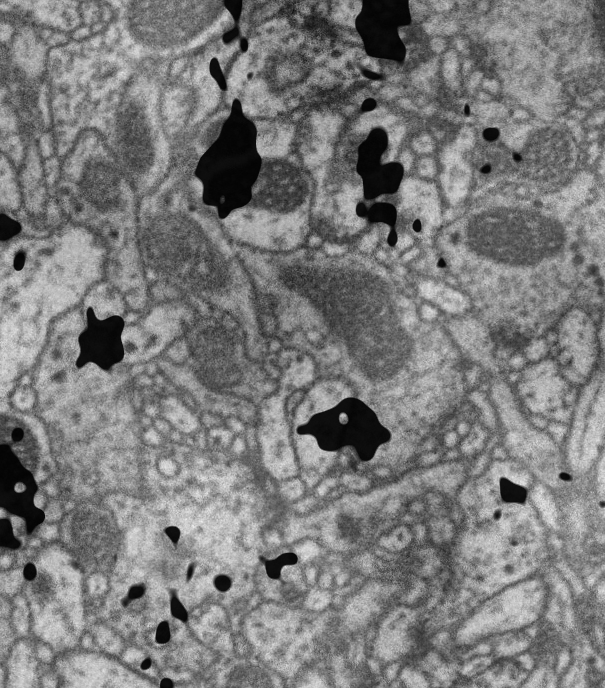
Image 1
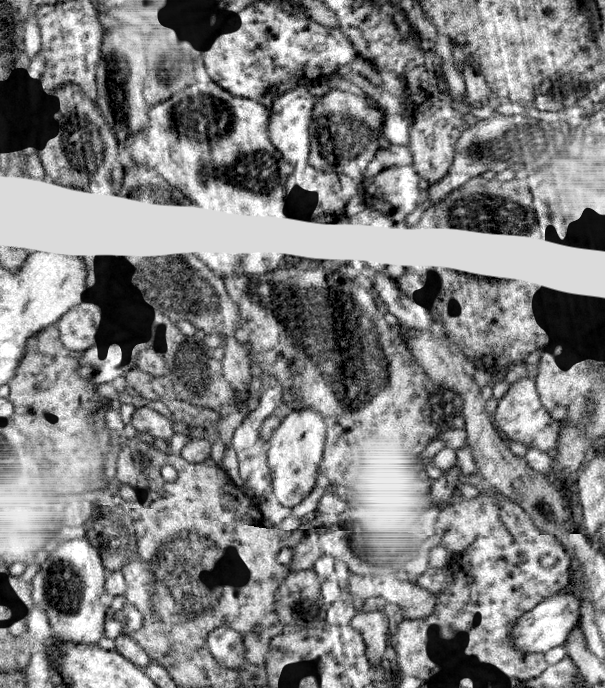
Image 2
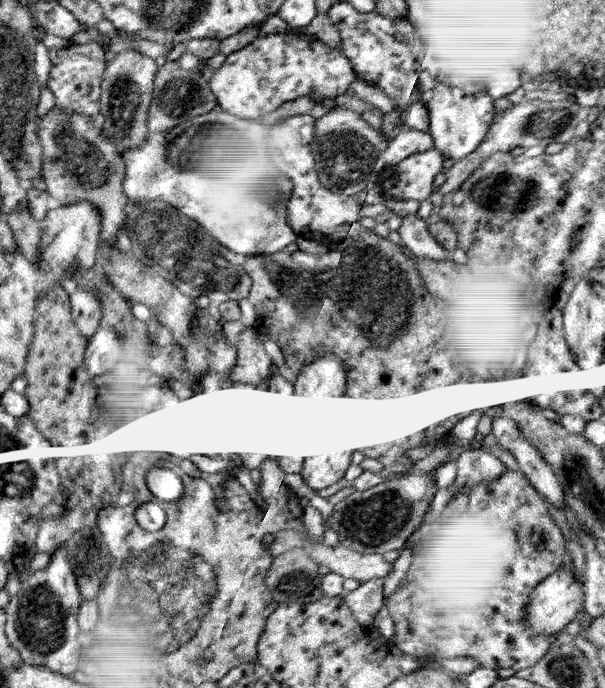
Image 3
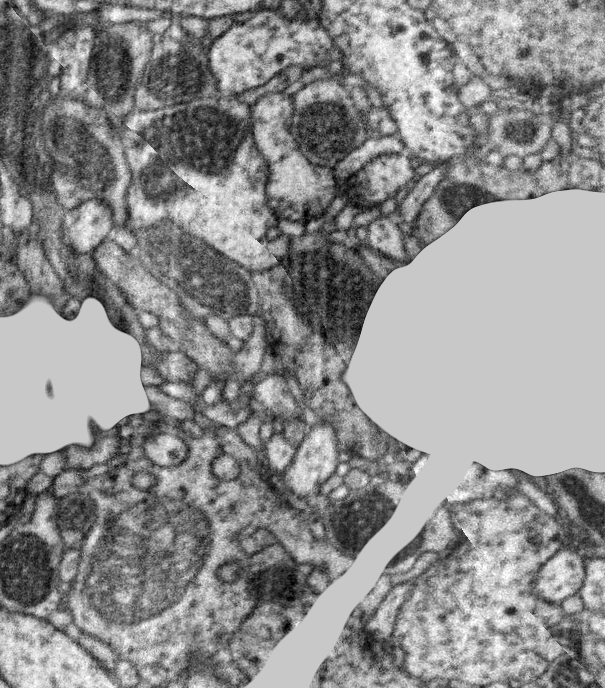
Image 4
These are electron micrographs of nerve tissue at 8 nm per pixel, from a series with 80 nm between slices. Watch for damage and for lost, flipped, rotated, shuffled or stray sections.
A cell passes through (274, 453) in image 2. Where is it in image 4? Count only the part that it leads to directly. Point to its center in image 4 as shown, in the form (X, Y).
(315, 459)

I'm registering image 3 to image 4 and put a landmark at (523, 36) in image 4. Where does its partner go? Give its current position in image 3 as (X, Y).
(556, 34)

